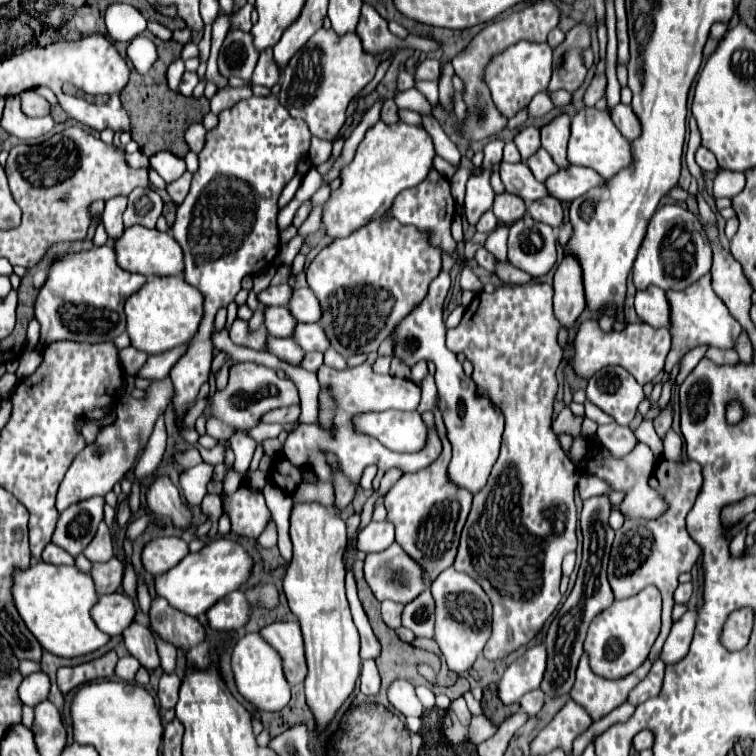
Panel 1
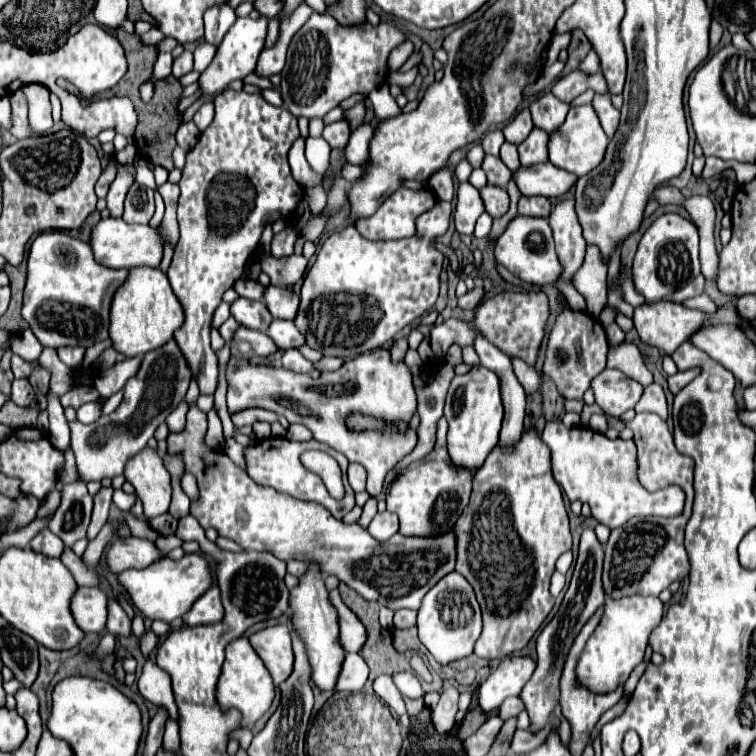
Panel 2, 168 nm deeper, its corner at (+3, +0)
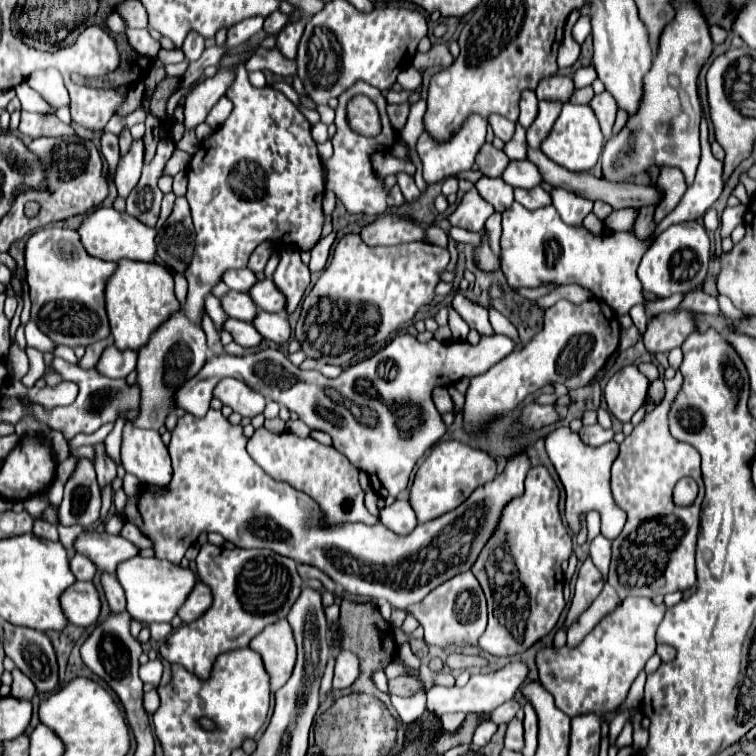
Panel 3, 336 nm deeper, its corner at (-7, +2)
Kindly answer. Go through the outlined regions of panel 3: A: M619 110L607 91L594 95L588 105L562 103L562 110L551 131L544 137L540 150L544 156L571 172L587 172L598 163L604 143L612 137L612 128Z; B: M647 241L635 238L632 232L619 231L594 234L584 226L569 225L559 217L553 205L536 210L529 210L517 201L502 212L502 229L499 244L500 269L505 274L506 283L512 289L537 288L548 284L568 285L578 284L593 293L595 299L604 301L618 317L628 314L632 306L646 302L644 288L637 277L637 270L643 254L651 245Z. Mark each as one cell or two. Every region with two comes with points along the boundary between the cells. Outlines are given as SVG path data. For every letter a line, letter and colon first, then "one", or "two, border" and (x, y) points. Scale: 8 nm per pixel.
A: two, border (588, 104), (594, 113), (599, 131), (605, 141)
B: one

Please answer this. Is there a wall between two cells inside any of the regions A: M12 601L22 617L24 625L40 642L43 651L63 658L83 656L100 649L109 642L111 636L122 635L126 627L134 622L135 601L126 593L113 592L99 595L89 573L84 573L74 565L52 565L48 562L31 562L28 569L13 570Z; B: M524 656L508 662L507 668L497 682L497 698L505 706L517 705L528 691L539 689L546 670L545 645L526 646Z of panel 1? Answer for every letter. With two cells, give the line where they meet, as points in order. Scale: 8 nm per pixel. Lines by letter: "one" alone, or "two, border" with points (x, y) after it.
A: two, border (98, 594), (95, 604), (90, 609), (90, 616), (95, 625), (110, 636)
B: one

